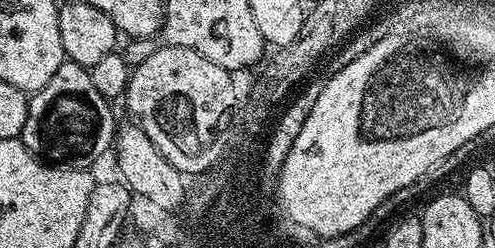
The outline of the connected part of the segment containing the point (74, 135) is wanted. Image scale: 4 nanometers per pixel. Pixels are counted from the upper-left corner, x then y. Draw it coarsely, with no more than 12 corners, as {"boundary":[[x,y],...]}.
{"boundary":[[66,61],[32,92],[20,141],[92,168],[115,143],[110,100]]}

